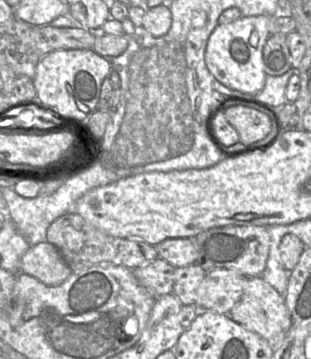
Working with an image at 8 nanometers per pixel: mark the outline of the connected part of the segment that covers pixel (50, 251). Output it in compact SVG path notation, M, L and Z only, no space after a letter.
M44 241L25 252L20 261L20 273L34 277L47 286L57 286L72 271L57 248Z

